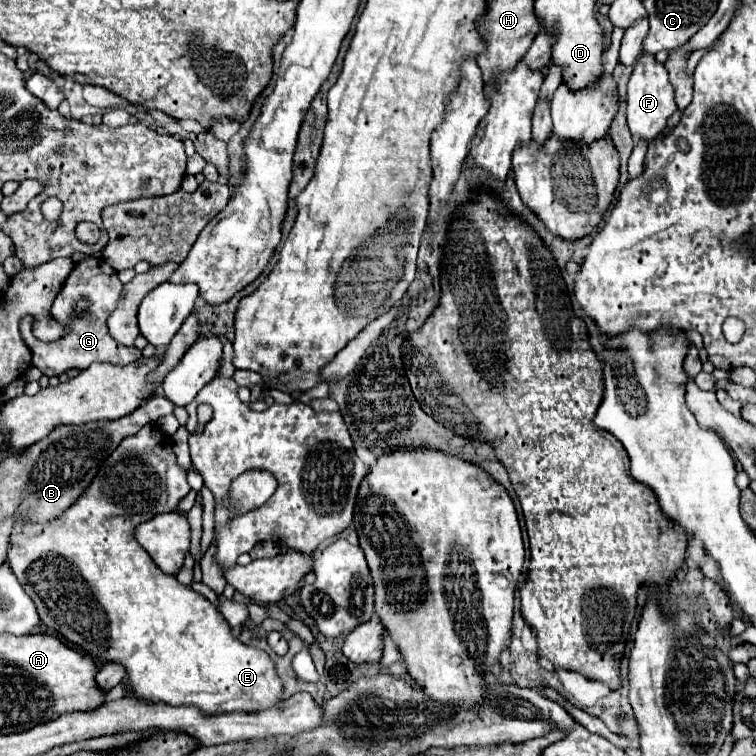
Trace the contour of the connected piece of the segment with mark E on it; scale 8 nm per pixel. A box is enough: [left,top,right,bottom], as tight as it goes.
[7,424,283,714]

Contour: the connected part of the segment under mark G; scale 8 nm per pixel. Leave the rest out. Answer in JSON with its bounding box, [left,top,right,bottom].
[19,256,141,376]

